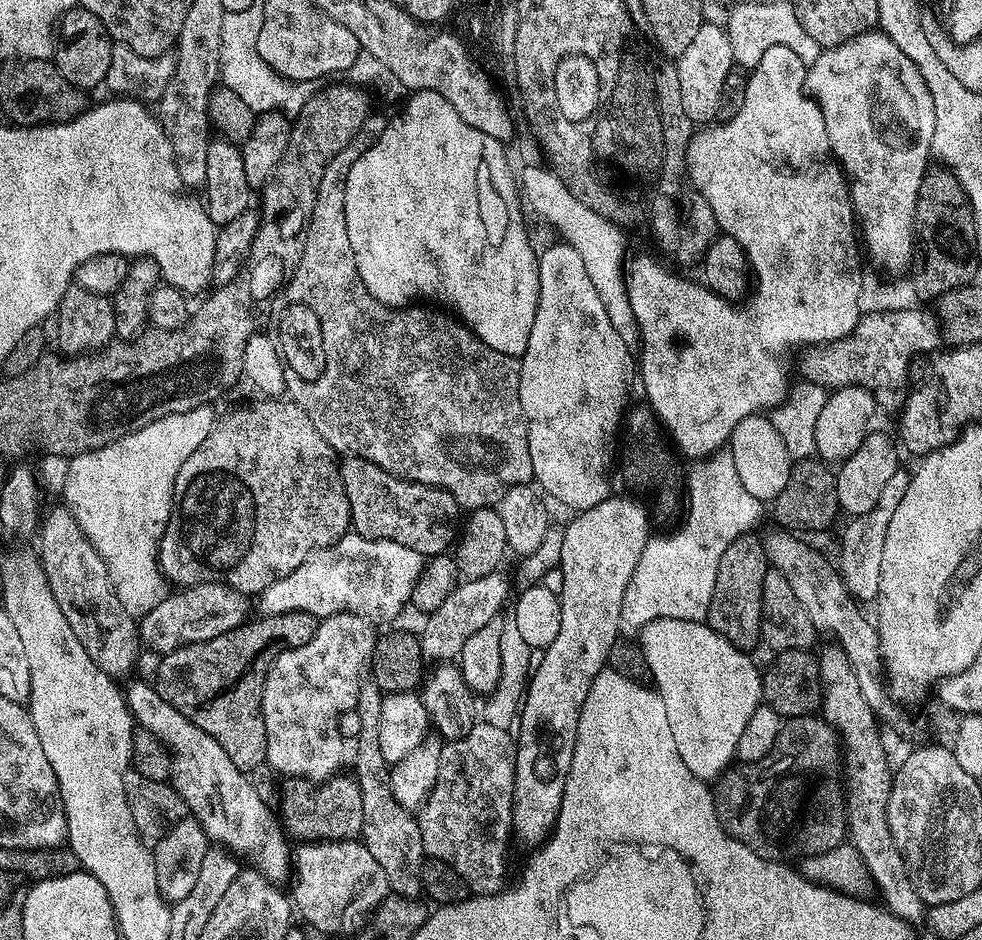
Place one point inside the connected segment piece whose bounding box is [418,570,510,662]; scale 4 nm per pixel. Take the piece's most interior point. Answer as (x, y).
(473, 602)

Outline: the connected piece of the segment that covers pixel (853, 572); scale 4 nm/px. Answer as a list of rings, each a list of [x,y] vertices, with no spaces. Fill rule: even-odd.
[[[898,470],[886,481],[886,486],[874,502],[874,510],[866,510],[866,514],[851,517],[844,528],[844,537],[840,540],[840,562],[838,571],[846,581],[848,592],[856,601],[875,601],[878,594],[878,581],[882,578],[882,546],[886,546],[886,530],[890,530],[890,518],[894,518],[894,510],[898,510],[898,502],[902,502],[902,494],[906,494],[910,476],[904,470]]]

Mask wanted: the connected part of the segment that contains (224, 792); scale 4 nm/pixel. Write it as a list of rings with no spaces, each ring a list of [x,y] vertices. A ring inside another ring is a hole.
[[[151,683],[130,685],[126,703],[133,721],[139,727],[141,724],[166,753],[171,786],[186,802],[190,816],[200,824],[209,841],[241,861],[249,860],[249,865],[268,881],[281,882],[287,876],[289,879],[294,864],[293,849],[288,849],[289,837],[277,813],[268,809],[259,790],[248,781],[249,773],[234,766],[230,754],[206,730],[198,730],[186,714],[178,714]]]

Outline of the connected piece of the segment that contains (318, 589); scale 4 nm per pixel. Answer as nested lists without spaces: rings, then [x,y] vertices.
[[[346,534],[330,548],[321,548],[309,555],[298,570],[277,579],[274,587],[267,593],[269,613],[281,610],[311,612],[317,618],[333,616],[339,612],[353,612],[355,616],[384,620],[396,616],[412,598],[412,587],[418,571],[417,557],[406,548],[401,548],[389,540],[367,540],[364,536]]]

